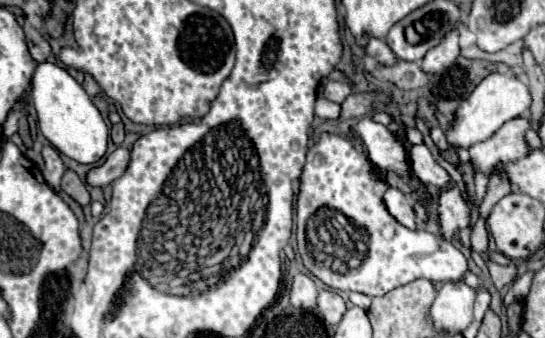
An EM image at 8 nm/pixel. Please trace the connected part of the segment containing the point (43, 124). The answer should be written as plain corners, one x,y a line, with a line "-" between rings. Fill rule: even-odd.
40,63
32,79
32,101
38,113
38,125
42,135
66,157
82,163
94,165
108,151
110,131
104,117
90,101
86,91
68,75
66,69
54,63

